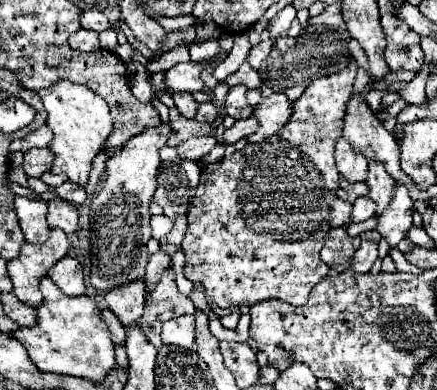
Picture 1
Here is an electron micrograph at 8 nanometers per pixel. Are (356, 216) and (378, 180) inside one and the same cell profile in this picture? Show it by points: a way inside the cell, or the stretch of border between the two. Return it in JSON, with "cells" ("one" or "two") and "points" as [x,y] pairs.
{"cells":"two","points":[[367,195],[376,204],[376,212],[375,214],[373,214],[373,217]]}

